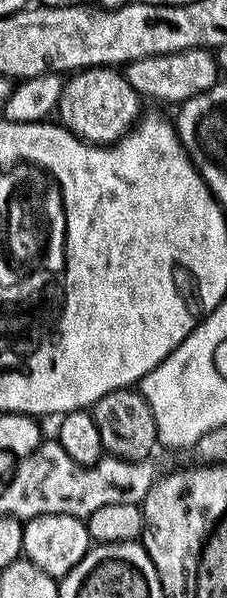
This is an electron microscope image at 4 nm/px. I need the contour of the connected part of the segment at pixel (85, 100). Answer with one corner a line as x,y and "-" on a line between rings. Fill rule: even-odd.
87,67
85,71
73,72
63,82
56,115
61,126
85,143
109,145
118,142
138,122
138,102
138,91
128,85
121,70
113,67

